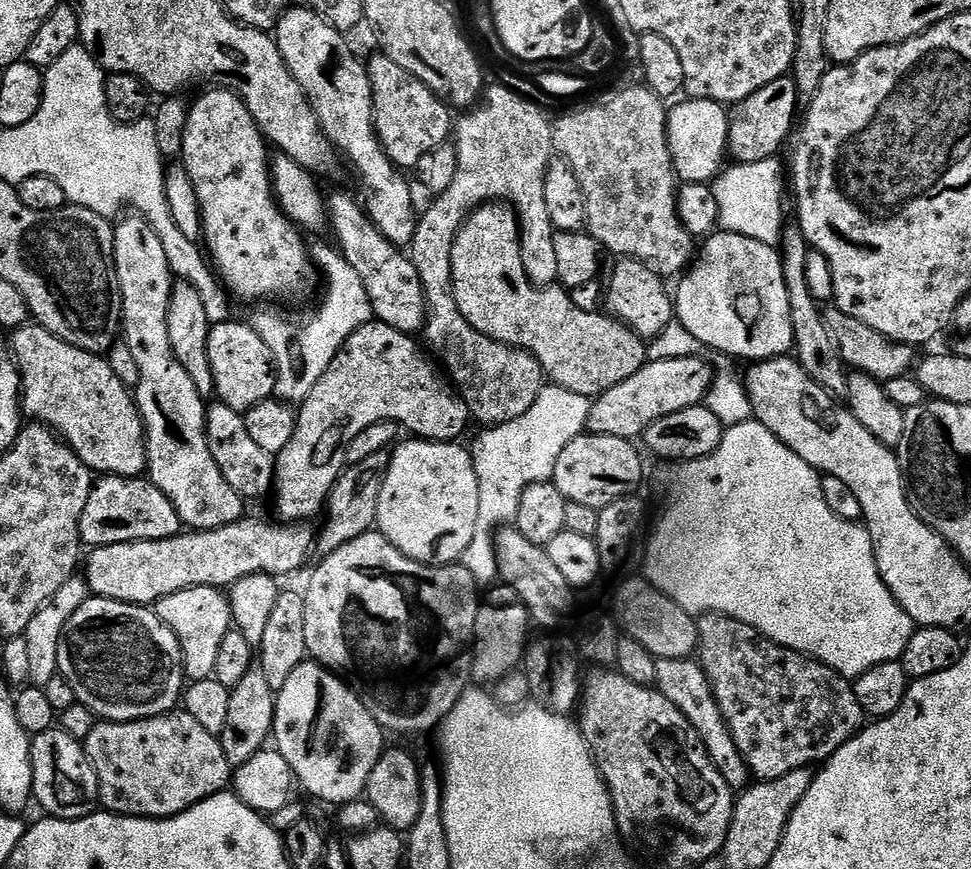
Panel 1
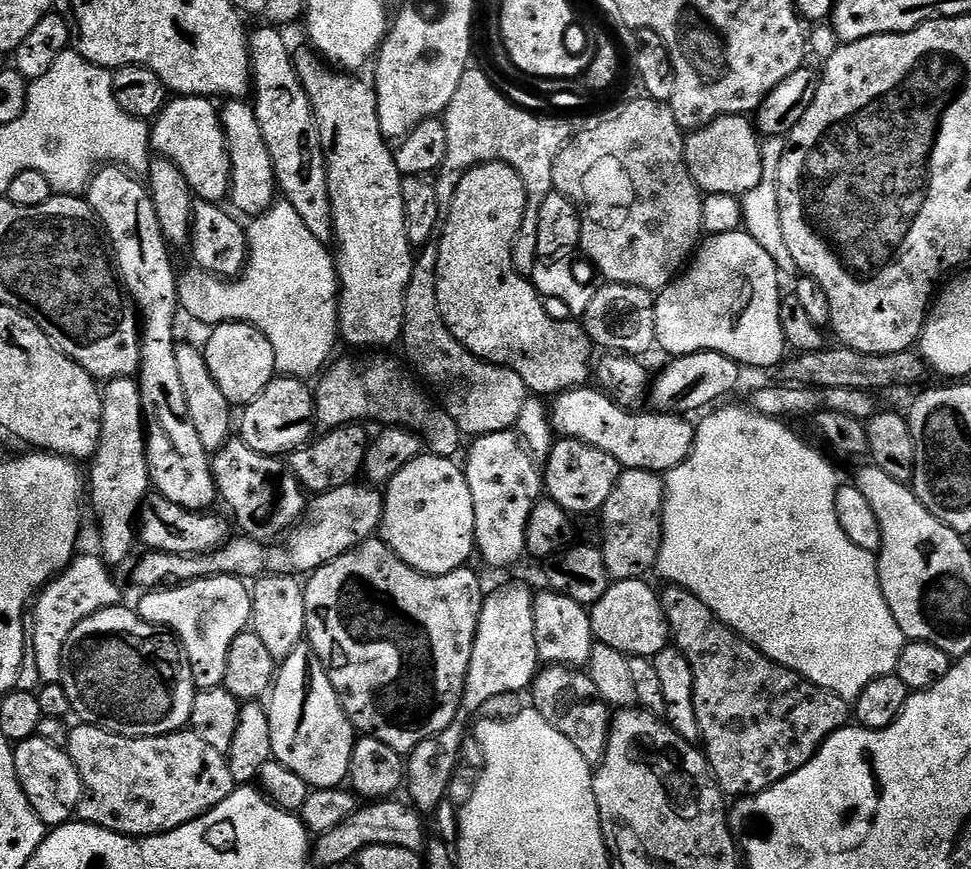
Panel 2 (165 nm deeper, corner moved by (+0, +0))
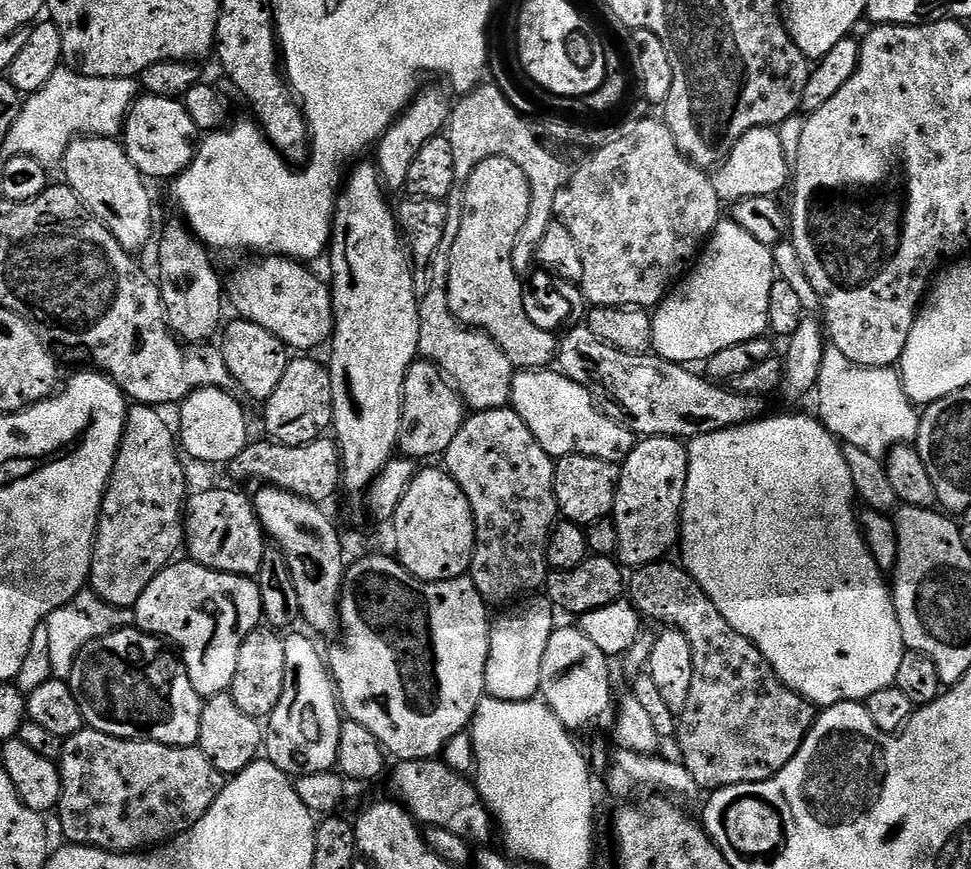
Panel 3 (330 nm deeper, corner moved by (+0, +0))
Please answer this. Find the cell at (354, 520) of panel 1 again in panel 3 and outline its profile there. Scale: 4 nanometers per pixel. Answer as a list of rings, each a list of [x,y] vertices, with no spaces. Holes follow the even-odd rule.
[[[417,359],[404,375],[399,455],[417,462],[431,461],[428,460],[431,456],[443,457],[444,451],[448,449],[450,442],[454,442],[454,434],[458,434],[465,419],[466,405],[456,393],[456,389],[448,383],[447,376],[430,361]]]

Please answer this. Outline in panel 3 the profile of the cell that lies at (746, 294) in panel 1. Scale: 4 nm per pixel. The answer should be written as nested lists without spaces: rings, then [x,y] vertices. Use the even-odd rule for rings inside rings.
[[[730,218],[721,219],[703,245],[702,255],[651,313],[651,351],[664,360],[692,366],[695,365],[695,360],[706,362],[711,356],[718,354],[718,350],[726,350],[726,346],[738,346],[738,342],[763,337],[769,331],[770,286],[777,279],[773,249],[758,242],[758,238],[753,238],[751,234],[746,234],[746,230],[742,230],[742,226],[738,226]]]

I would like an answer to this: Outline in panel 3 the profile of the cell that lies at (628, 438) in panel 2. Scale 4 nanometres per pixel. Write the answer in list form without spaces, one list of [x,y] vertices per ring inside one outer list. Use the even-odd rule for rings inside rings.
[[[520,370],[512,377],[510,407],[526,422],[530,434],[553,458],[593,456],[617,466],[632,453],[637,437],[596,407],[592,395],[558,370]]]

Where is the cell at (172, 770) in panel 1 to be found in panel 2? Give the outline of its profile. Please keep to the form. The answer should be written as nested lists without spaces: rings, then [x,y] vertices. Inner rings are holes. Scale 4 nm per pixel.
[[[80,722],[75,726],[77,728],[73,727],[68,733],[68,746],[66,751],[82,778],[82,786],[84,789],[82,790],[82,796],[76,807],[76,816],[85,824],[102,826],[106,830],[117,832],[123,836],[157,836],[163,832],[174,830],[178,826],[182,826],[191,820],[197,820],[199,816],[205,816],[211,808],[218,806],[238,786],[230,774],[227,755],[218,750],[214,750],[214,746],[210,746],[202,738],[198,738],[198,734],[194,731],[181,730],[179,732],[171,732],[170,734],[162,734],[161,736],[123,736],[122,734],[114,734],[110,730],[99,728],[93,724]]]

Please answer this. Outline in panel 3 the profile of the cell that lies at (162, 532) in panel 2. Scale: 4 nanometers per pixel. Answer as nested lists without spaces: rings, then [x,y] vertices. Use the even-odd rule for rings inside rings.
[[[204,488],[189,495],[186,501],[186,552],[192,555],[189,556],[191,563],[201,564],[215,572],[256,578],[260,575],[265,547],[264,528],[249,493],[235,492],[232,488]]]

